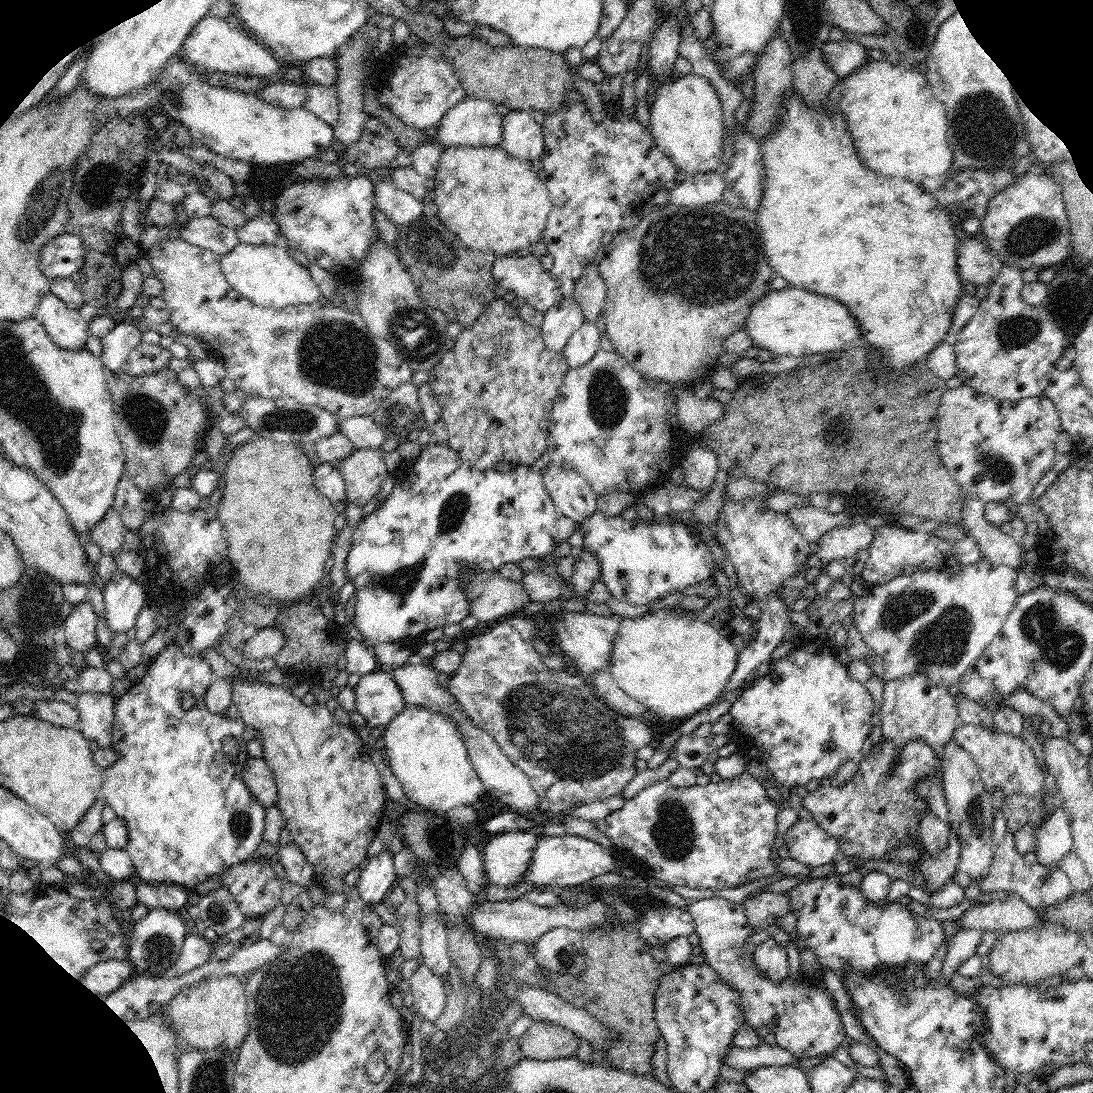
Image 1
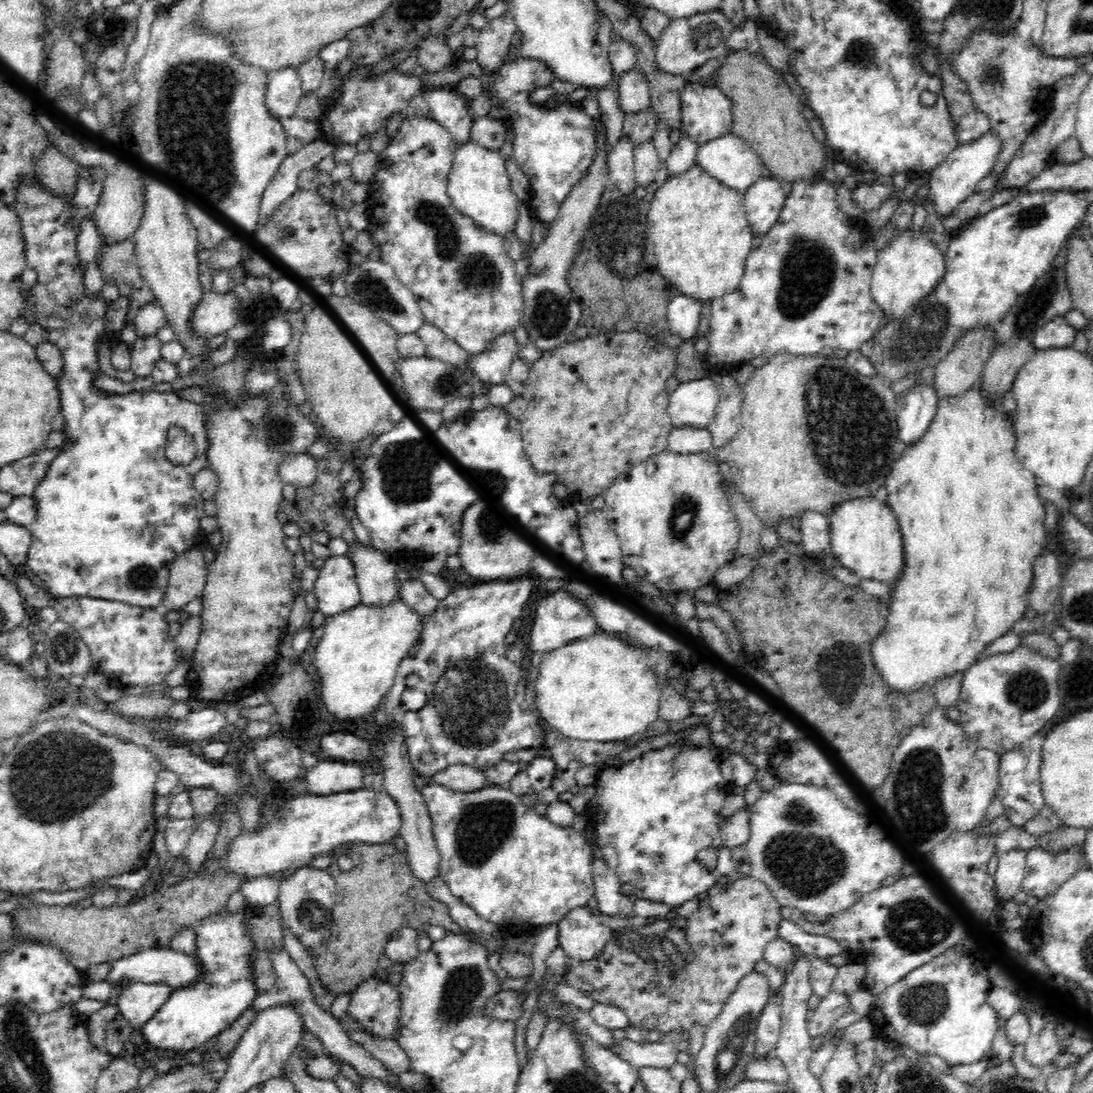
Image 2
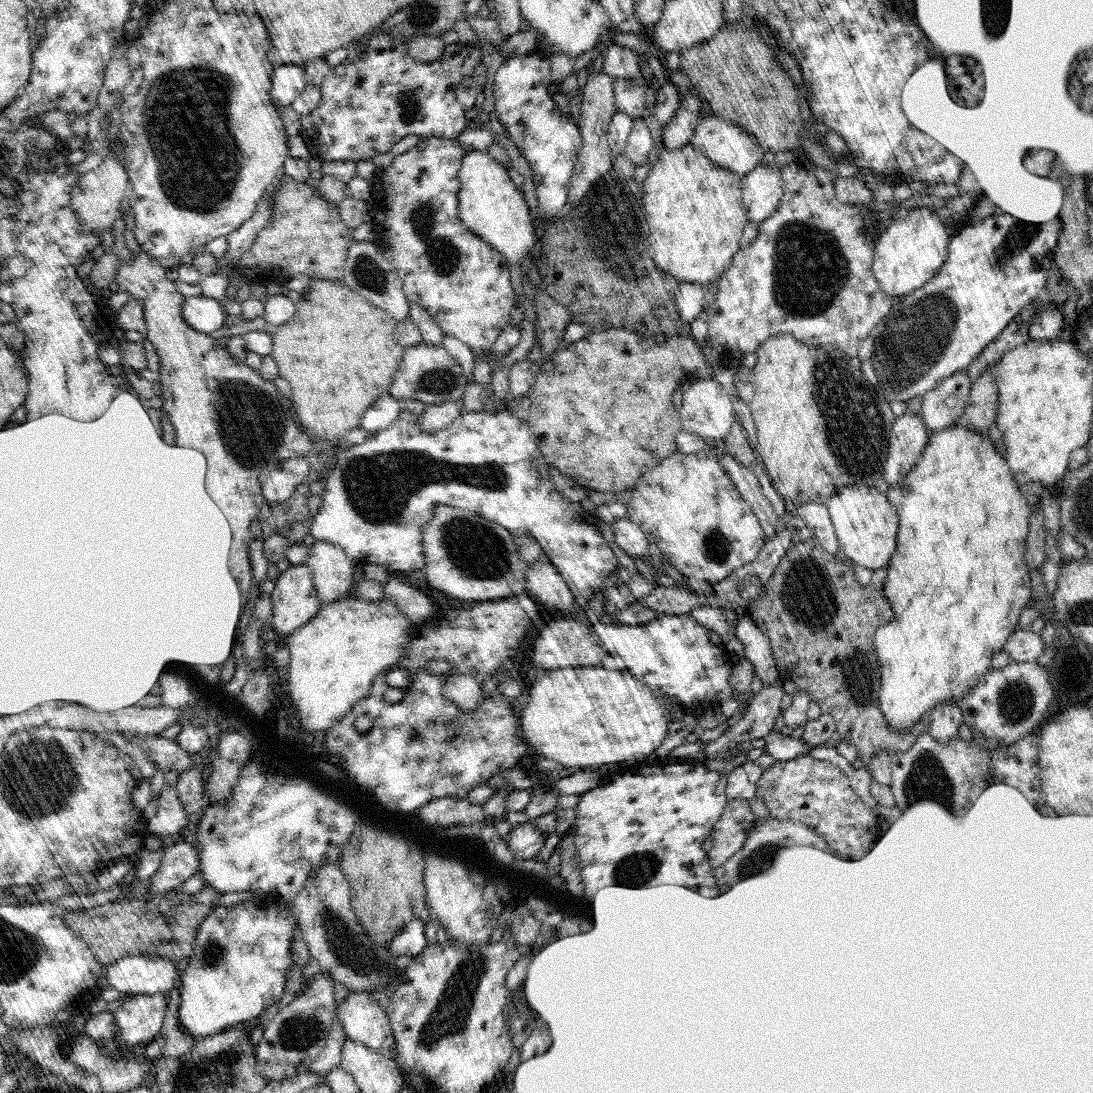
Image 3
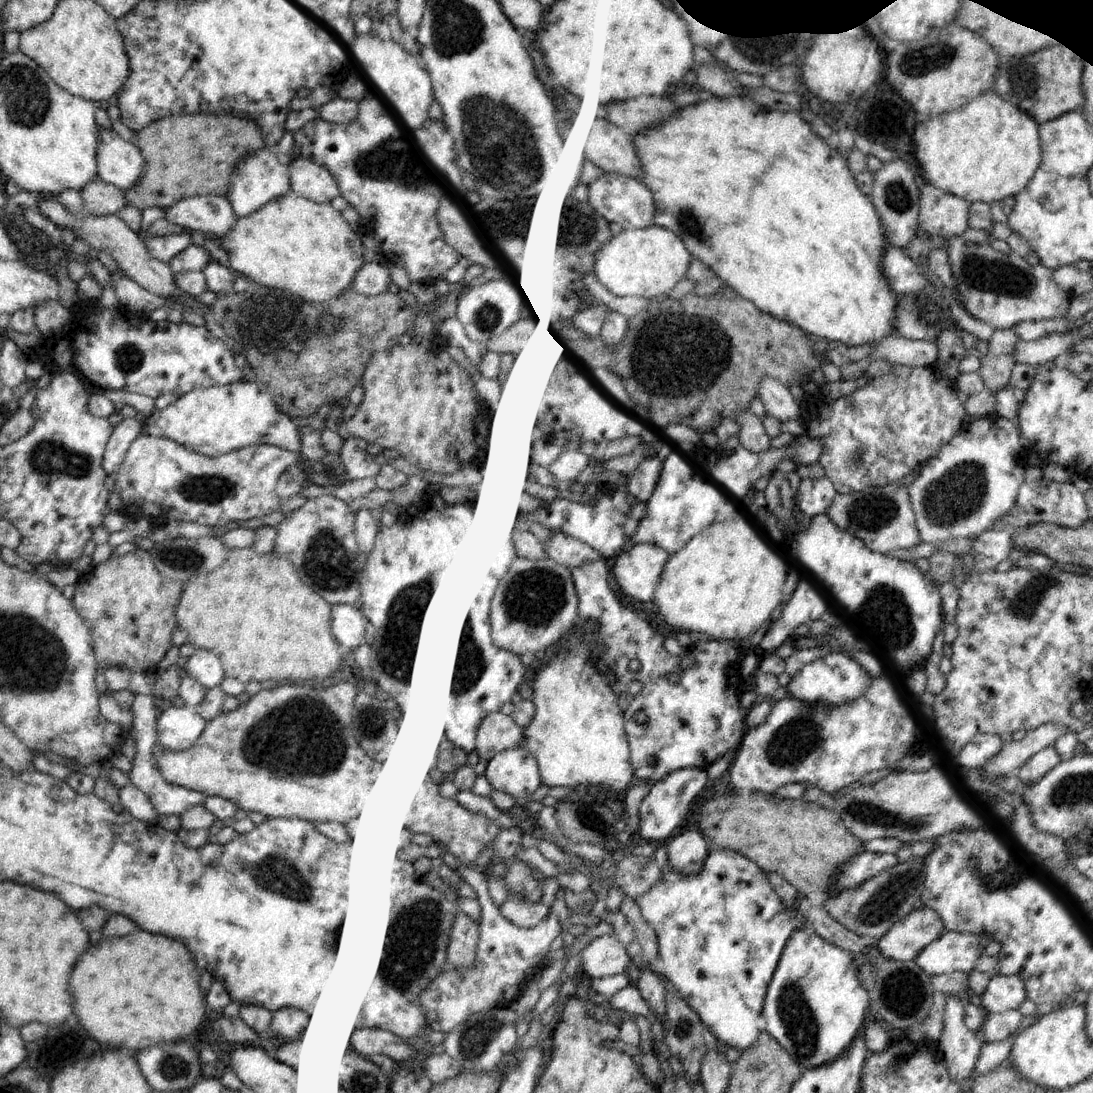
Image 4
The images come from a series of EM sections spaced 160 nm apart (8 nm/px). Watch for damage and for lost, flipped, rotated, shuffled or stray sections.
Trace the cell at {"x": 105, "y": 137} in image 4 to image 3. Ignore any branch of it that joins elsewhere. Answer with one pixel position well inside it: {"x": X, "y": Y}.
{"x": 692, "y": 16}

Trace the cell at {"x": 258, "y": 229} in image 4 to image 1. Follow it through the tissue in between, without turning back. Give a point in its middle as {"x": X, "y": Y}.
{"x": 489, "y": 201}

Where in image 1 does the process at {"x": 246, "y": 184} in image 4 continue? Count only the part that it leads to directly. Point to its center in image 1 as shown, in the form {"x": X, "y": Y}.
{"x": 473, "y": 121}

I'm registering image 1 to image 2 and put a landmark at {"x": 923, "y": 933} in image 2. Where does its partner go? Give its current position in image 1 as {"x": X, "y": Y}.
{"x": 1069, "y": 636}

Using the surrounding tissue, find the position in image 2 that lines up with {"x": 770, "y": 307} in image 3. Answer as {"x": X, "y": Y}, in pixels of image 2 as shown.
{"x": 768, "y": 310}

